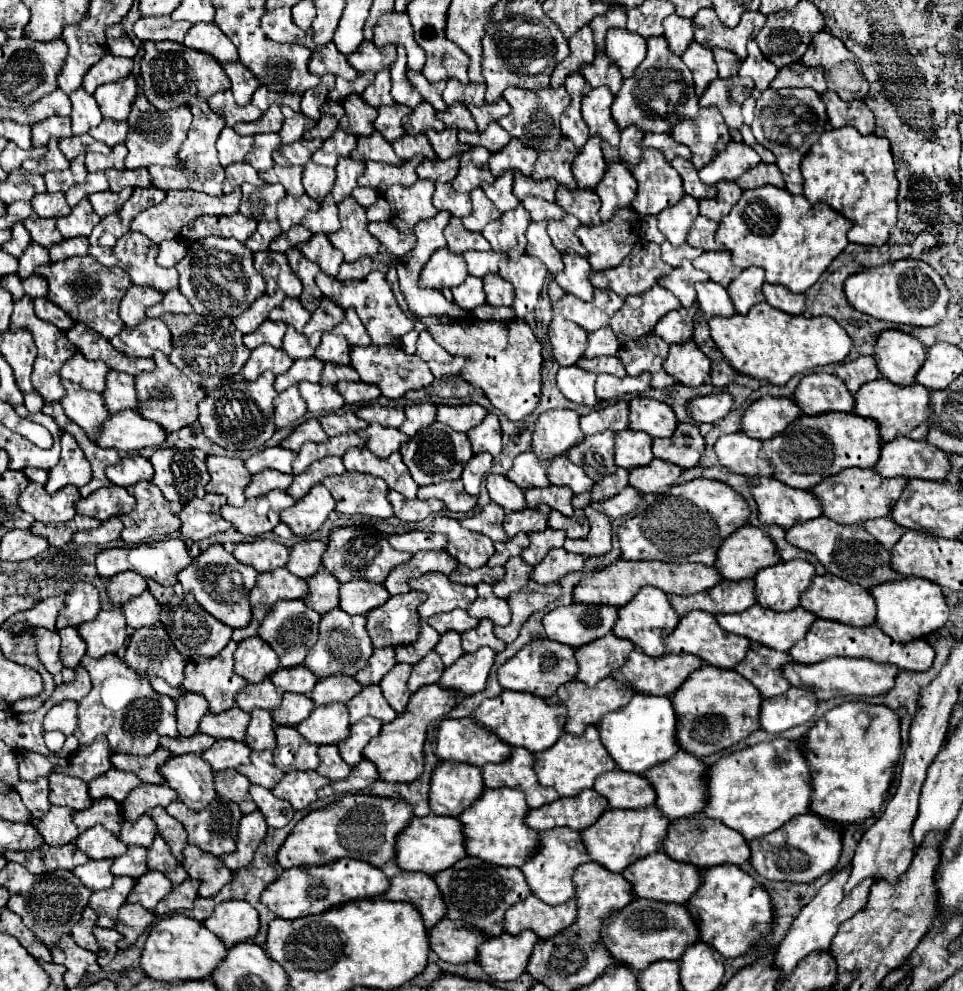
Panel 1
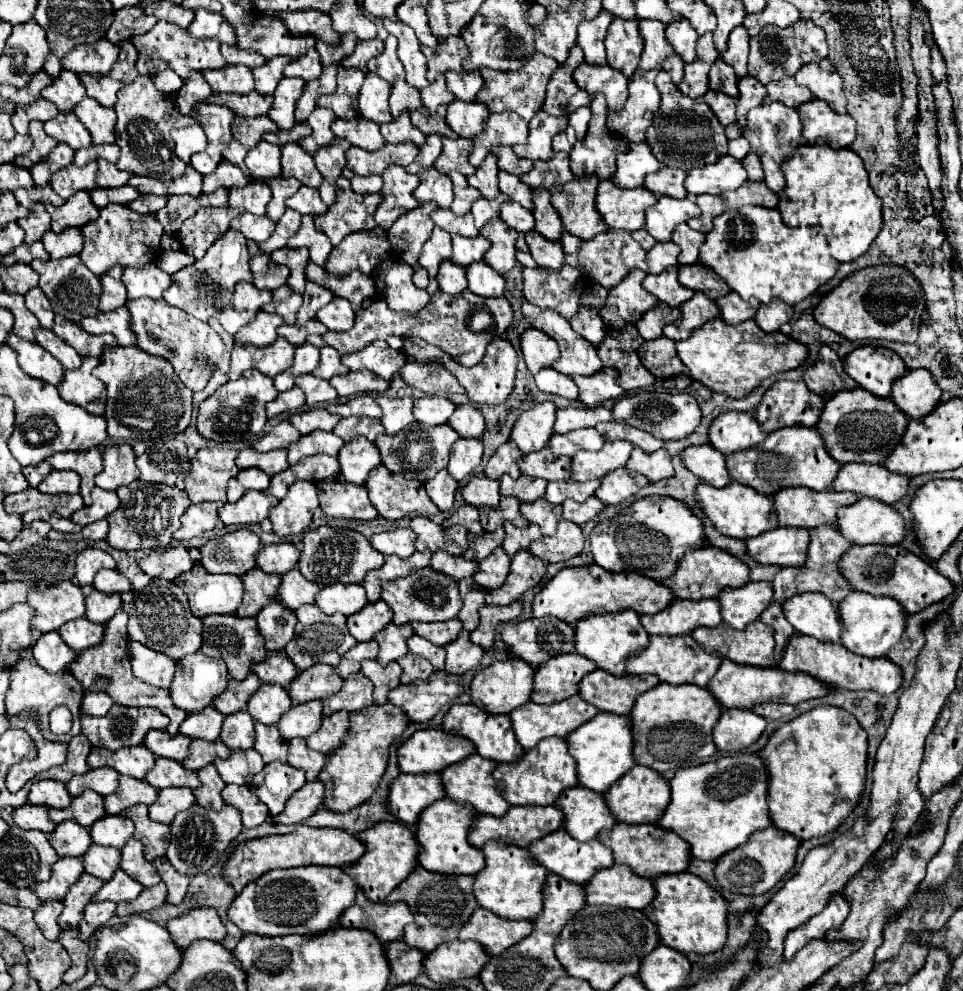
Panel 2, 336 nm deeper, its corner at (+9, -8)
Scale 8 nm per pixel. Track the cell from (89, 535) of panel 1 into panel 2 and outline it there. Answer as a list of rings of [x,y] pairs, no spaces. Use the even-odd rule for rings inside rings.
[[[97,520],[97,522],[93,522],[93,524],[87,524],[87,526],[81,530],[81,538],[83,538],[83,540],[91,540],[91,542],[103,540],[103,538],[107,536],[107,530],[109,530],[107,520]]]

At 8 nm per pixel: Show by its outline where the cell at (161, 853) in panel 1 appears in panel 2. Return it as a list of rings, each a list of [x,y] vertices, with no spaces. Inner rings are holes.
[[[135,838],[127,840],[127,844],[121,848],[119,868],[143,886],[155,886],[161,880],[155,868],[143,858],[143,846]]]

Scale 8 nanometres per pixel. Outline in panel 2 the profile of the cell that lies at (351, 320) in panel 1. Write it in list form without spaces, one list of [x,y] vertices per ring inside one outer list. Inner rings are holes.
[[[333,298],[331,304],[323,306],[319,312],[319,322],[323,322],[329,330],[333,332],[347,332],[353,328],[353,318],[355,318],[355,312],[351,308],[351,304],[343,298]]]

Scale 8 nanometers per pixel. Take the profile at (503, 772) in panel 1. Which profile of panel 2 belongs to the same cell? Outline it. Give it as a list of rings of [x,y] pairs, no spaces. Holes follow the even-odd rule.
[[[471,754],[471,756],[467,756],[463,762],[457,762],[457,764],[447,766],[447,768],[441,772],[445,796],[447,796],[449,800],[453,800],[453,802],[469,804],[475,814],[501,816],[503,812],[507,812],[509,804],[507,804],[507,800],[499,798],[499,790],[495,788],[495,780],[493,780],[493,776],[491,776],[491,772],[493,772],[495,766],[497,766],[497,764],[495,764],[493,760],[481,758],[479,754]]]

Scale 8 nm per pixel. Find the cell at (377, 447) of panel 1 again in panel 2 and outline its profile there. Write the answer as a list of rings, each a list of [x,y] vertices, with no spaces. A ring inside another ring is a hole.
[[[349,416],[349,418],[341,418],[339,424],[335,426],[333,434],[343,438],[345,442],[351,440],[353,436],[367,436],[369,440],[375,440],[377,434],[383,434],[385,428],[381,424],[381,420],[375,420],[375,418],[369,418],[369,416]]]

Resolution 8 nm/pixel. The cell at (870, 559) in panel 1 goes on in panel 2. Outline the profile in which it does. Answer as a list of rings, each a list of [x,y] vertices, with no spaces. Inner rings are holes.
[[[775,528],[745,542],[747,554],[761,564],[799,566],[807,558],[809,530],[803,528]]]

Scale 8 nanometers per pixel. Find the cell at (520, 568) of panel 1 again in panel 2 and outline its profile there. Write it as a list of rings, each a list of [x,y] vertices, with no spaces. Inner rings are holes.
[[[495,548],[491,556],[479,562],[479,572],[475,572],[473,580],[485,590],[499,588],[499,584],[503,584],[503,580],[507,578],[509,564],[511,564],[511,558],[503,552],[503,548]]]

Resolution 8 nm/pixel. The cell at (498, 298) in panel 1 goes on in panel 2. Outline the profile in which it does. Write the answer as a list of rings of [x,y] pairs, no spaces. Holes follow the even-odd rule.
[[[479,260],[467,268],[469,290],[477,296],[503,296],[505,280],[499,272],[495,272],[485,260]]]

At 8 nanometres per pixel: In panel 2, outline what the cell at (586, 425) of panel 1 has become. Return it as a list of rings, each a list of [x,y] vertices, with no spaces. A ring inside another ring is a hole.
[[[597,406],[597,408],[563,408],[557,410],[557,420],[553,430],[557,434],[565,434],[577,428],[593,428],[599,422],[611,420],[611,410]]]

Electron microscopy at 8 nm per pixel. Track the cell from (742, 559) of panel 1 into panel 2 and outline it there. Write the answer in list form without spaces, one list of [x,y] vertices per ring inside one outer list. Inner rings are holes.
[[[703,546],[697,550],[687,552],[679,564],[673,576],[665,578],[661,584],[671,588],[677,600],[703,600],[703,598],[717,598],[719,592],[727,586],[743,586],[749,582],[749,566],[741,560],[735,560],[729,552],[723,552],[721,548]]]

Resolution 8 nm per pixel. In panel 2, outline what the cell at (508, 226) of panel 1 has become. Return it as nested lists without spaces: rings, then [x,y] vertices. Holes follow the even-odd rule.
[[[503,194],[495,196],[493,200],[487,200],[487,198],[481,196],[481,198],[473,204],[473,208],[471,208],[471,214],[475,216],[475,226],[481,228],[481,226],[485,226],[491,218],[499,216],[499,208],[501,208],[503,202],[507,202],[507,196],[503,196]]]

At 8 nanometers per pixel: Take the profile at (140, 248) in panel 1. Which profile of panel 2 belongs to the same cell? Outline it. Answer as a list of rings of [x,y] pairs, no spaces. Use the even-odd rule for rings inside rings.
[[[107,204],[101,210],[99,218],[107,218],[107,220],[97,224],[97,228],[93,228],[93,224],[85,224],[81,228],[83,236],[85,236],[85,246],[83,246],[83,252],[79,256],[91,272],[101,276],[111,266],[143,268],[157,258],[163,226],[159,224],[159,220],[153,214],[137,214],[129,206]],[[145,220],[151,220],[151,222],[145,222]]]

